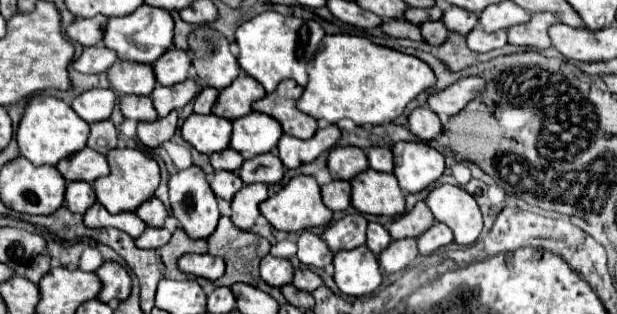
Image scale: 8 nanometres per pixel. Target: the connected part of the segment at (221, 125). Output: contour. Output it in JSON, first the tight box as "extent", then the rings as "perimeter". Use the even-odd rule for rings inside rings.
{"extent":[182,114,232,154],"perimeter":[[[192,114],[182,124],[182,138],[202,154],[214,154],[228,146],[232,122],[218,116]]]}

